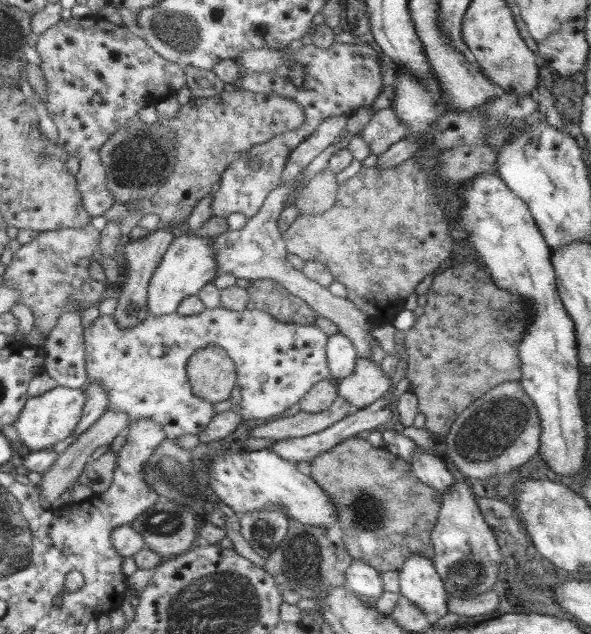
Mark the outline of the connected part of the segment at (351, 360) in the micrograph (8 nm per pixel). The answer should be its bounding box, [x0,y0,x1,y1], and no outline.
[326,333,358,380]

